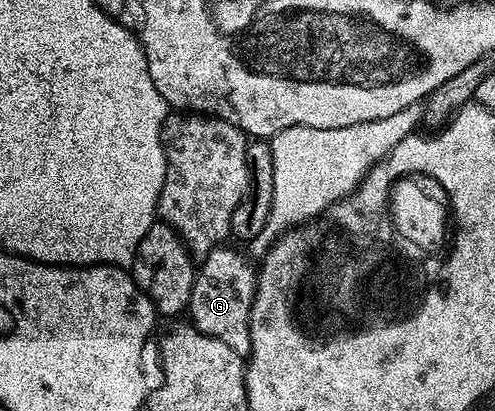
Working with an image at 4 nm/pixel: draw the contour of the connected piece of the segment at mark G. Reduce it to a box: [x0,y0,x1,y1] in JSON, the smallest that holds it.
[188,244,256,356]

